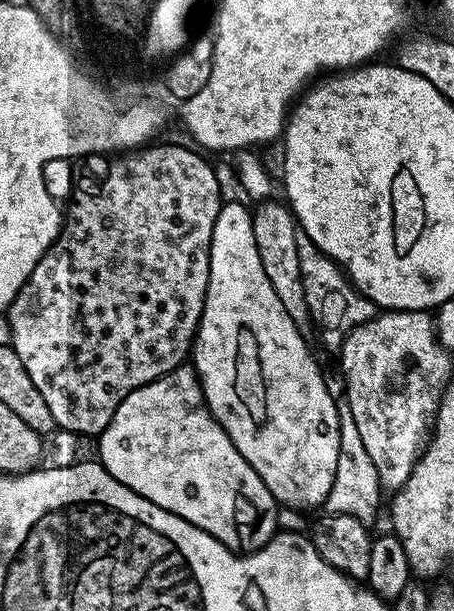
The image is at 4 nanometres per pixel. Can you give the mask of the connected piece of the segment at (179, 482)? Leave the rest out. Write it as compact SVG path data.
M175 368L159 380L126 394L126 398L122 398L122 406L114 410L110 426L100 433L98 443L99 463L114 479L142 494L142 498L154 502L154 506L162 506L162 510L178 514L178 518L198 526L198 530L206 530L206 534L218 538L218 542L222 542L222 546L231 552L257 552L276 535L277 502L270 490L266 490L262 478L258 478L254 466L250 466L250 462L238 454L238 446L234 446L230 434L226 434L219 420L208 411L195 368Z

